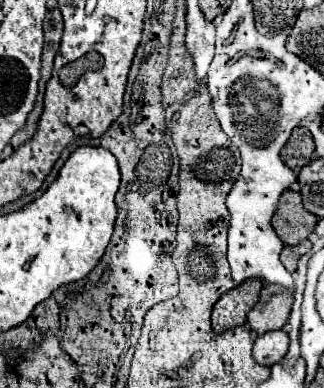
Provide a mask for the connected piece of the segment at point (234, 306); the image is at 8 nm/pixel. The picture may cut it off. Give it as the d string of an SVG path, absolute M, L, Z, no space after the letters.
M253 277L233 287L231 291L223 293L213 307L213 315L211 315L213 331L221 335L231 327L243 325L247 321L249 309L253 309L253 305L257 303L261 287L263 287L263 279Z

